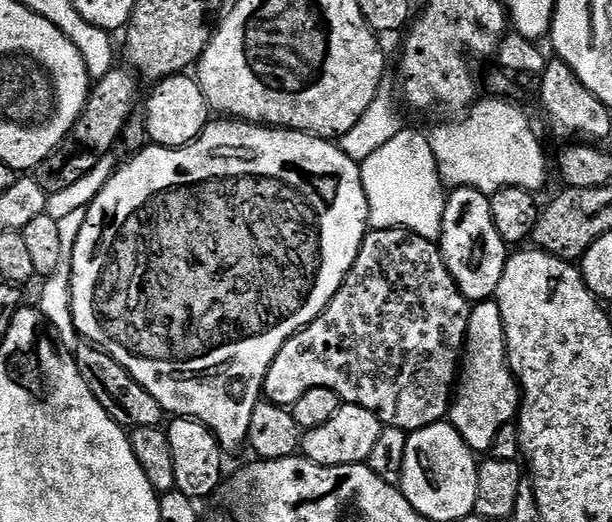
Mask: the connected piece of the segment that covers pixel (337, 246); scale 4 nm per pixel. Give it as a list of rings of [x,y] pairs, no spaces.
[[[218,121],[222,123],[207,122],[202,128],[201,135],[197,139],[187,142],[185,147],[159,147],[157,145],[147,145],[141,151],[131,154],[130,160],[123,165],[119,171],[115,170],[111,174],[110,180],[106,182],[104,187],[100,189],[98,195],[92,200],[89,207],[86,208],[81,216],[82,228],[78,231],[78,236],[74,239],[74,252],[69,252],[68,263],[70,259],[70,271],[68,270],[68,306],[72,317],[72,327],[82,334],[81,338],[85,342],[100,347],[116,360],[120,365],[124,365],[124,369],[128,369],[128,373],[138,382],[145,391],[152,393],[152,397],[156,397],[156,401],[160,401],[163,412],[169,413],[174,417],[189,417],[199,419],[200,422],[209,429],[218,439],[218,444],[222,446],[223,452],[230,453],[238,446],[243,446],[248,437],[248,425],[252,421],[252,409],[256,409],[256,405],[263,398],[262,382],[266,380],[268,369],[272,365],[274,358],[280,353],[287,341],[301,331],[303,327],[307,327],[320,312],[326,308],[332,301],[332,297],[340,289],[340,285],[346,280],[346,274],[352,269],[352,265],[356,261],[356,257],[360,253],[360,245],[364,241],[364,237],[368,234],[368,224],[370,214],[368,213],[368,203],[366,194],[364,193],[364,185],[362,184],[362,168],[350,155],[338,149],[337,142],[328,139],[318,139],[314,135],[305,135],[299,131],[284,131],[276,127],[268,127],[256,123],[247,123],[245,121]]]

